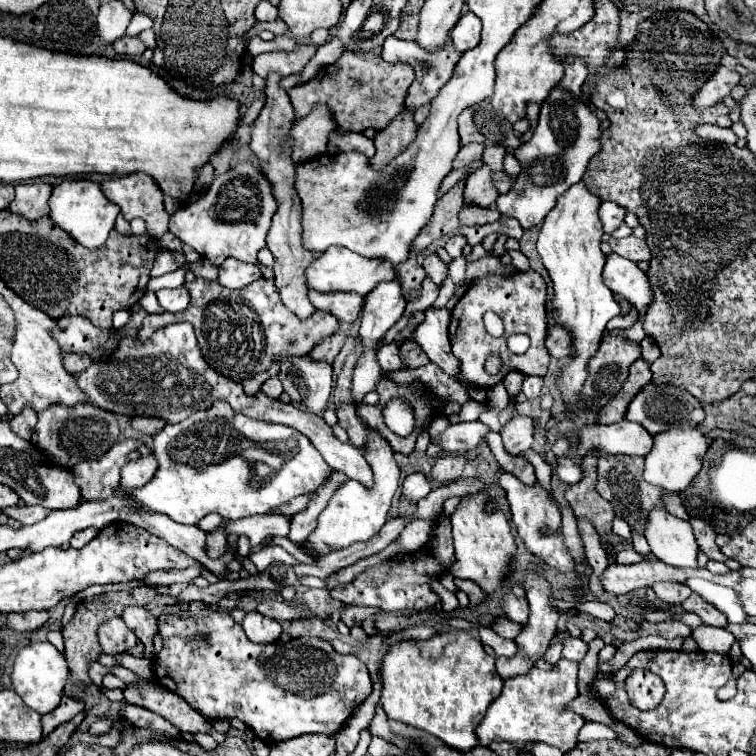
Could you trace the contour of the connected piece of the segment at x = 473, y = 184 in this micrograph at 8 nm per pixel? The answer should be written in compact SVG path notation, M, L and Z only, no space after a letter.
M483 162L479 170L475 170L465 184L465 202L475 202L479 206L491 206L497 200L499 192L493 184L493 170Z

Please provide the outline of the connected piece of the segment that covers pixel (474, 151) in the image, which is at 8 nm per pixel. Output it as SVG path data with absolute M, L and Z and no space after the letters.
M467 144L467 146L461 146L459 154L455 156L453 168L465 168L465 166L469 166L475 160L483 160L483 150L485 150L483 144Z

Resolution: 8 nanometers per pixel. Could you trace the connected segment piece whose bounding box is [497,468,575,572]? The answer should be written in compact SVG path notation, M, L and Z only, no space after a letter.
M497 468L497 482L507 492L507 500L509 500L511 514L513 514L513 522L515 522L517 532L523 538L527 550L539 562L549 564L557 572L571 572L571 570L575 570L575 560L569 554L569 550L565 546L565 540L563 540L563 534L561 534L561 512L559 512L557 502L551 496L551 492L545 490L539 482L535 482L533 486L523 484L517 476L513 476L505 468Z

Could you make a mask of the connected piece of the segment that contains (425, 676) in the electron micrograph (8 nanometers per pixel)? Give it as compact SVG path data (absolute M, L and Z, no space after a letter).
M463 630L443 632L427 642L395 644L383 658L381 676L381 706L389 718L425 730L459 752L469 752L479 744L475 728L503 688L493 656Z

